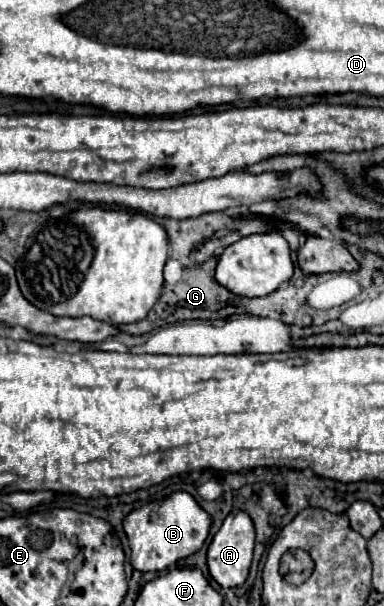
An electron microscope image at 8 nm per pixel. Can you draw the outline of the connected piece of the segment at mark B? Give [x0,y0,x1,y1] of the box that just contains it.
[123,492,209,572]

